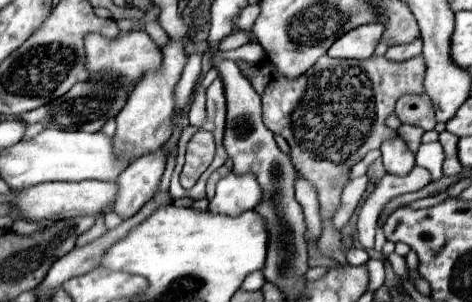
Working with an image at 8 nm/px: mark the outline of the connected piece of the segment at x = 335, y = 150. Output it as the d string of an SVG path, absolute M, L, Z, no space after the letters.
M324 55L296 81L280 77L270 63L256 65L250 71L250 81L262 95L264 123L288 141L294 169L318 189L324 217L332 217L338 209L350 167L386 139L396 137L396 131L386 125L386 117L402 95L424 93L424 73L422 55L402 63L386 61L384 57L354 61Z

